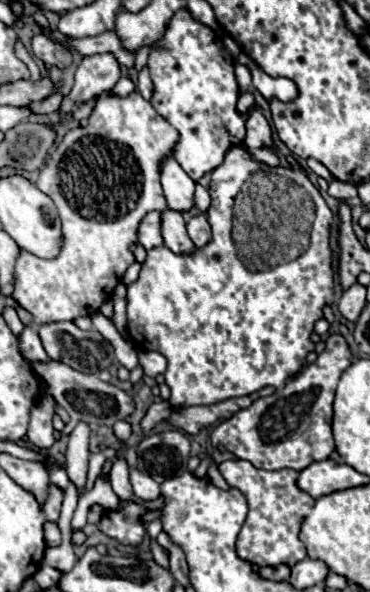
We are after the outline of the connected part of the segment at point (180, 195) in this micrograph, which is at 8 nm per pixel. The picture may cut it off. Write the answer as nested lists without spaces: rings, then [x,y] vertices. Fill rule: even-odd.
[[[166,158],[160,166],[162,188],[170,210],[188,212],[194,208],[194,180],[182,170],[174,158]]]

